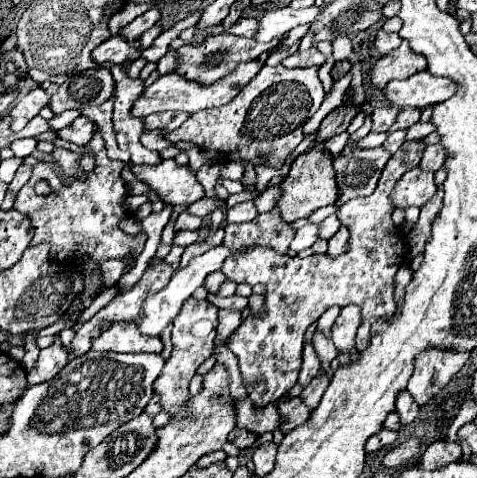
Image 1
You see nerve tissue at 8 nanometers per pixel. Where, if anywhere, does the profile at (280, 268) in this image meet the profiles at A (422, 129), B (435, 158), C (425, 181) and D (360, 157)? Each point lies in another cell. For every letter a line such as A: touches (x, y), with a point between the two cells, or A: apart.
A: touches (413, 140)
B: touches (421, 155)
C: touches (395, 182)
D: touches (373, 190)

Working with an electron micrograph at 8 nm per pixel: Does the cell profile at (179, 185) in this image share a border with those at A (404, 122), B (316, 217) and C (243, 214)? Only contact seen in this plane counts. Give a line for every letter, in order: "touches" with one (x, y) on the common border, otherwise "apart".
A: apart
B: apart
C: apart

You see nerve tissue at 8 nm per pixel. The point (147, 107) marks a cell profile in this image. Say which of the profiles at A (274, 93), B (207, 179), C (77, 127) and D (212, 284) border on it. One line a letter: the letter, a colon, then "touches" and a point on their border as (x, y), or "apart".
A: touches (231, 98)
B: apart
C: apart
D: apart

